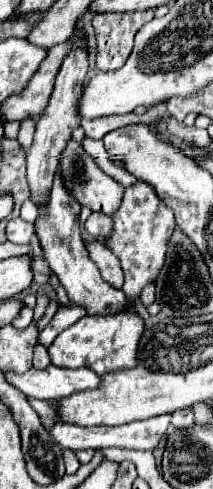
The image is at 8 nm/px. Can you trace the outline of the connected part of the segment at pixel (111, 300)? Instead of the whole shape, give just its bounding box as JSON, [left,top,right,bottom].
[35,168,127,316]

